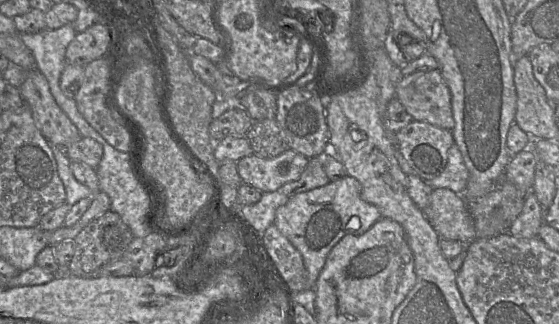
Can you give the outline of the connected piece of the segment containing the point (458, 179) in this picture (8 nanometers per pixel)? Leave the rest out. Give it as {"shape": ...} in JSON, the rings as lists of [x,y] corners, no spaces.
{"shape":[[[453,144],[448,151],[448,161],[443,172],[425,183],[433,189],[448,188],[457,194],[462,194],[467,187],[468,178],[469,172],[461,152],[457,145]]]}

